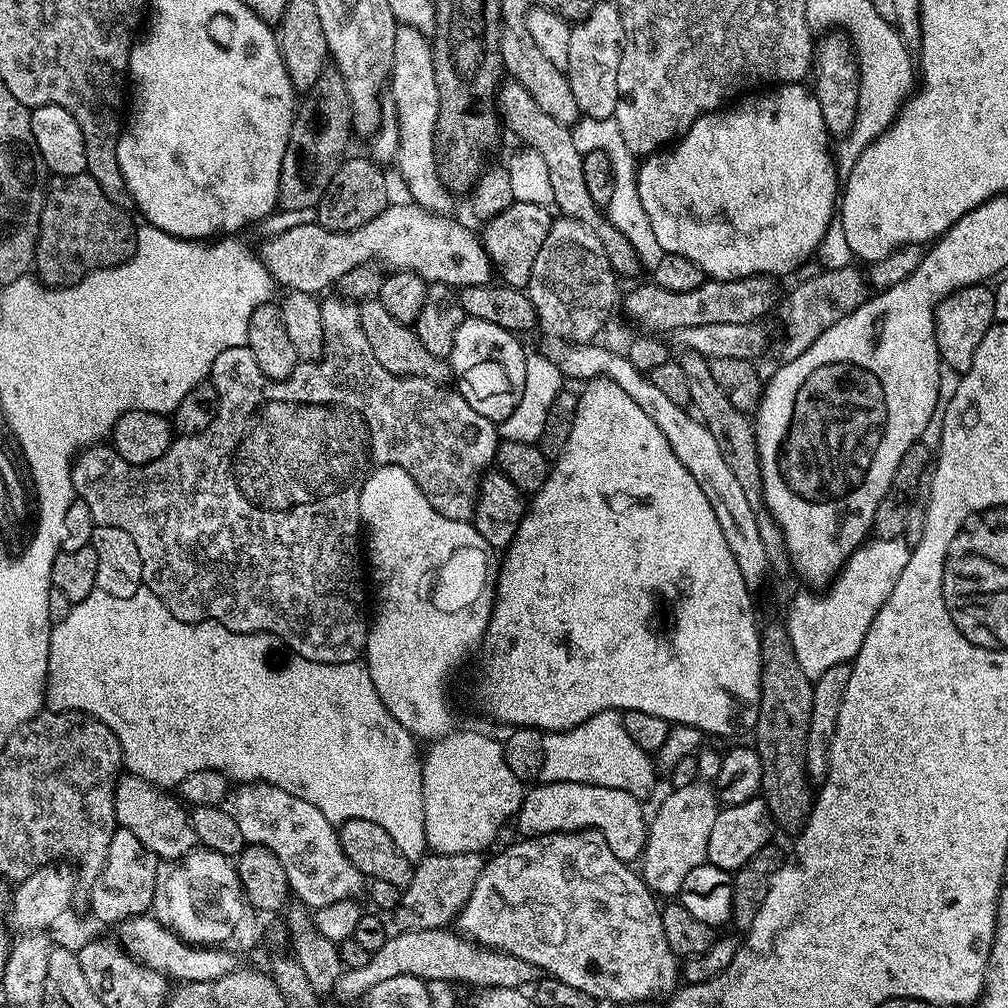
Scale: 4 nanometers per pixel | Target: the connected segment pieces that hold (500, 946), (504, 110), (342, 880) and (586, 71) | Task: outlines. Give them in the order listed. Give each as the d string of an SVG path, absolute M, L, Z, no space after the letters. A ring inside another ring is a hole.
M520 838L517 839L517 844L512 844L509 846L508 849L505 850L505 852L500 852L497 854L496 857L493 858L493 860L489 859L487 863L485 863L484 869L480 871L480 877L478 878L478 882L474 886L474 890L470 894L470 898L464 903L464 909L460 911L459 917L458 917L458 925L460 924L459 931L463 933L465 937L469 941L475 942L477 945L483 946L485 949L495 949L497 952L508 952L512 956L517 956L518 958L522 958L526 962L530 962L532 965L535 966L535 968L540 969L541 973L547 974L549 977L555 978L557 980L561 980L562 982L566 982L566 986L574 986L577 988L577 990L586 990L586 994L590 994L593 996L594 999L596 999L598 1002L604 1002L604 1000L617 1000L618 1003L620 1003L620 1006L626 1006L628 1003L632 1000L647 1000L651 1001L653 999L652 996L664 996L667 997L669 994L677 991L678 988L678 981L681 979L682 972L681 969L678 967L678 957L676 957L675 954L672 953L670 950L670 946L666 942L666 934L662 934L662 918L660 917L660 913L662 911L661 905L658 903L657 897L653 894L649 888L647 888L645 885L638 886L638 884L634 884L636 888L638 888L638 892L636 892L636 898L634 900L624 900L624 898L620 898L618 902L614 902L614 900L608 900L608 894L606 894L606 906L604 904L594 904L594 896L592 894L576 894L576 888L580 888L578 884L578 878L574 878L574 872L572 872L572 862L574 862L574 846L576 846L576 840L572 838L572 840L558 840L558 842L572 842L572 844L564 844L564 846L568 846L568 848L564 848L564 850L568 850L568 852L564 852L564 854L568 854L568 856L562 856L562 848L556 848L556 850L544 850L542 848L542 844L536 844L536 846L532 846L532 839L531 838ZM638 918L638 940L626 940L628 938L628 930L632 930L632 922L630 920L636 920Z
M508 82L509 84L499 89L494 96L494 107L499 119L521 140L521 145L527 146L531 151L542 154L546 170L549 171L550 188L552 201L559 212L567 219L582 222L588 228L592 228L598 234L599 241L602 242L603 249L606 250L607 260L615 271L624 276L632 274L640 263L636 252L630 246L629 239L617 230L605 217L590 197L590 190L586 187L586 178L583 177L582 162L583 153L575 149L571 129L545 114L538 102L526 94L526 90L520 84Z
M240 784L231 789L226 811L238 822L242 838L248 844L266 846L282 862L288 875L289 889L295 899L309 910L347 900L360 888L360 872L346 858L340 845L337 825L310 802L294 798L273 784Z
M601 2L583 20L571 25L570 34L570 58L566 75L570 82L570 90L574 90L574 99L578 102L581 113L590 118L610 120L616 115L616 103L618 94L618 62L620 52L624 49L624 27L622 26L622 14L615 3Z

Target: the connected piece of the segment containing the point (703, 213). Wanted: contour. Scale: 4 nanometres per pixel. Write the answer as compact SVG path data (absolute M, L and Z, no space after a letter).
M803 83L782 84L759 94L749 95L744 98L749 100L741 99L723 110L703 113L690 125L678 142L639 161L636 169L638 197L641 199L642 209L646 210L646 215L650 218L651 229L658 237L658 243L664 253L682 254L682 258L698 262L705 277L714 280L737 280L747 276L781 278L780 276L794 273L796 268L815 257L816 248L822 242L822 234L826 234L826 226L834 218L838 208L838 180L836 184L838 169L834 163L833 153L831 151L828 153L830 133L822 118L822 106L818 106L815 91L811 87L804 87Z

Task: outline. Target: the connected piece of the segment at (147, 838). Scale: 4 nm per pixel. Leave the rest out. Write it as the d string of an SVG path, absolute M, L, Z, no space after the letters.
M131 774L121 775L115 781L115 786L114 810L119 827L130 830L130 834L134 834L134 838L142 841L157 857L179 858L189 851L190 844L187 844L187 840L193 839L190 816L185 805L175 795L172 797L167 791Z

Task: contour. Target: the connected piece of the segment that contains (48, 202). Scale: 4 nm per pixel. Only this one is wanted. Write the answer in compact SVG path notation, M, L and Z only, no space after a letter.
M87 172L52 176L46 184L36 239L34 272L39 283L45 286L76 284L99 268L117 268L127 262L136 253L138 231L128 215L102 194L102 186Z

